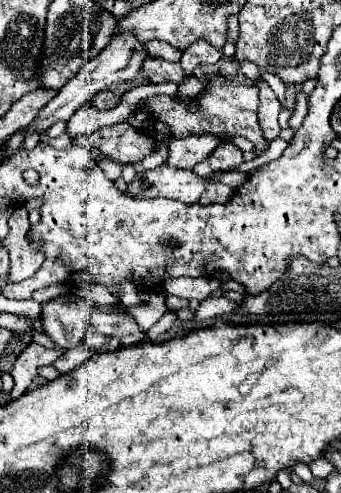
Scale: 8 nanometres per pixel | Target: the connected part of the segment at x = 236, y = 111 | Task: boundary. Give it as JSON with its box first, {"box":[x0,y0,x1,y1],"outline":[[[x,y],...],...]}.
{"box":[142,77,270,153],"outline":[[[214,77],[212,83],[208,85],[208,89],[204,89],[198,97],[194,97],[194,101],[198,101],[198,113],[190,113],[186,109],[190,99],[174,101],[174,97],[170,97],[170,95],[150,97],[150,99],[142,101],[142,107],[146,111],[150,111],[156,119],[168,123],[174,137],[188,137],[188,135],[202,135],[202,133],[212,133],[218,137],[242,135],[254,143],[258,153],[268,151],[270,141],[264,137],[264,133],[258,125],[258,119],[256,119],[256,111],[258,111],[258,87],[256,85],[250,85],[250,87],[248,85],[232,85],[224,77]]]}

